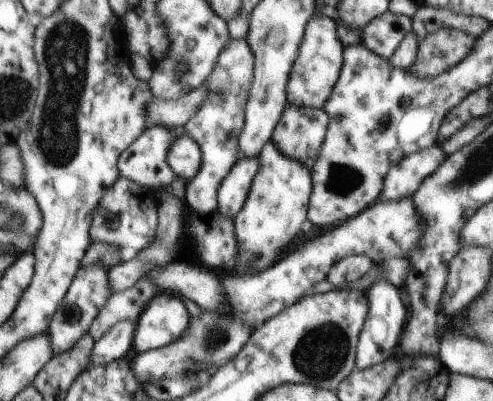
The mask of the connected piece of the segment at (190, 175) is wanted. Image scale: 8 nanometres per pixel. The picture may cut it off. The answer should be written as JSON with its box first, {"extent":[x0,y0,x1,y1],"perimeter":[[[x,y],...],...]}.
{"extent":[168,132,203,181],"perimeter":[[[185,132],[180,133],[168,153],[168,165],[172,165],[178,177],[186,181],[194,179],[203,167],[203,151],[200,145]]]}

